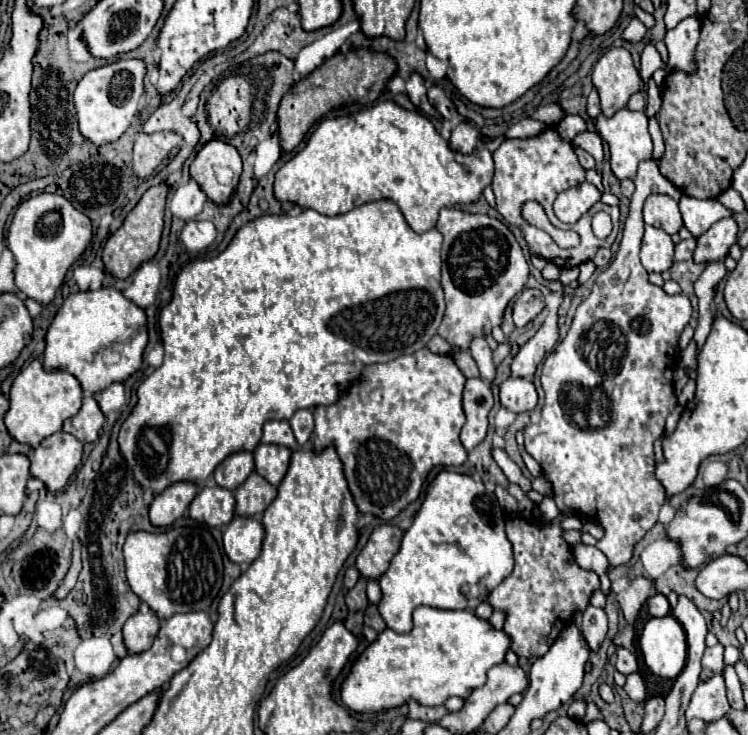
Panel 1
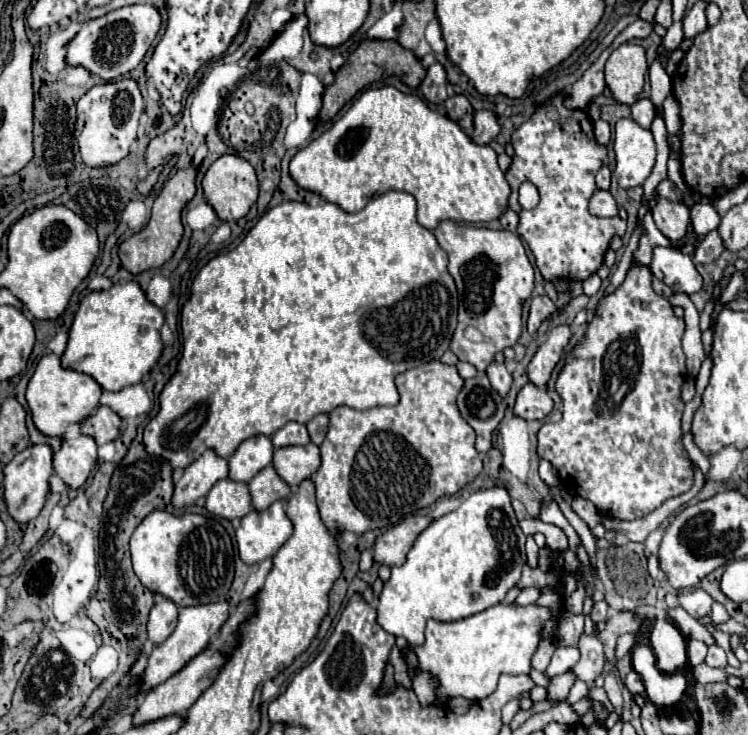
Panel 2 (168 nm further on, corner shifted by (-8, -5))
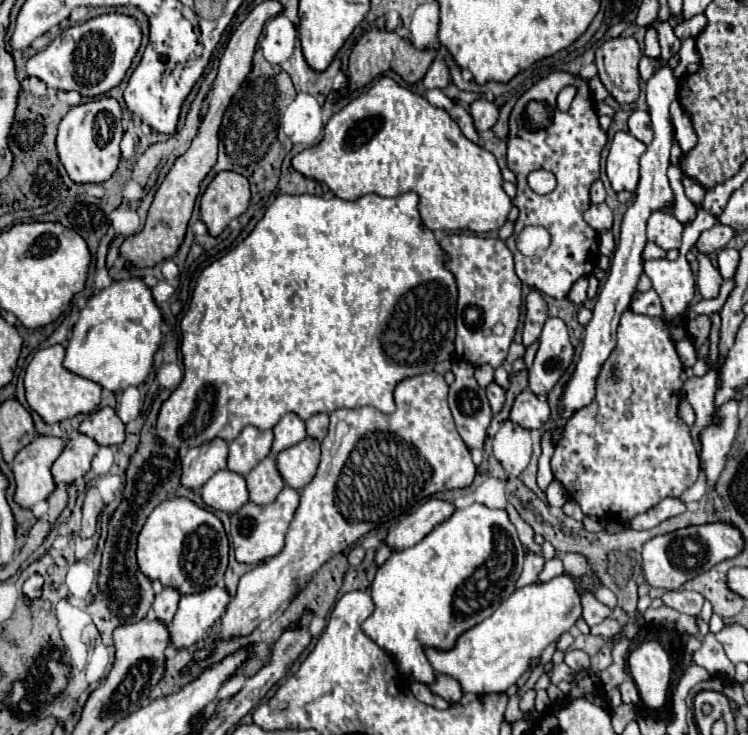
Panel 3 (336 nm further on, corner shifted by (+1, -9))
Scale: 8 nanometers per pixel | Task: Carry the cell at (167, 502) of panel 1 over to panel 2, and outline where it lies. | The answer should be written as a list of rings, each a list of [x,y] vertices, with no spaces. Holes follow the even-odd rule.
[[[207,450],[201,458],[197,458],[175,484],[175,492],[171,504],[175,508],[189,508],[199,498],[207,496],[215,482],[227,478],[227,460],[219,458],[213,450]]]

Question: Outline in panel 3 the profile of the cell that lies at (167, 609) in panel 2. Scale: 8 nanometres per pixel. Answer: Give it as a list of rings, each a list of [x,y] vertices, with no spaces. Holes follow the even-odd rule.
[[[166,586],[160,594],[156,594],[156,600],[154,600],[154,606],[152,606],[156,618],[162,618],[162,622],[170,624],[172,618],[174,618],[174,614],[176,614],[178,602],[180,602],[178,588]]]

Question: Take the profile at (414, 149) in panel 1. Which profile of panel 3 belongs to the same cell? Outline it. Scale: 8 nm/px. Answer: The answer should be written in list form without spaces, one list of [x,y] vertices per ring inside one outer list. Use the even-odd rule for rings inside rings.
[[[382,76],[368,92],[352,98],[352,102],[338,110],[328,120],[322,142],[294,156],[292,166],[304,176],[328,184],[328,188],[344,200],[356,200],[364,194],[398,196],[414,190],[420,196],[422,220],[434,232],[496,232],[508,220],[508,212],[512,208],[512,200],[502,188],[504,180],[496,158],[482,146],[470,142],[446,110],[428,104],[424,96],[410,92],[388,76]]]

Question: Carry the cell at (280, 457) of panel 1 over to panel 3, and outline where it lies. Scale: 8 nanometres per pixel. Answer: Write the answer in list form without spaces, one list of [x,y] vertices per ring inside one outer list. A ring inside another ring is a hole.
[[[304,438],[302,442],[282,450],[276,456],[278,470],[288,486],[296,490],[304,488],[316,474],[320,464],[320,442],[316,438]]]

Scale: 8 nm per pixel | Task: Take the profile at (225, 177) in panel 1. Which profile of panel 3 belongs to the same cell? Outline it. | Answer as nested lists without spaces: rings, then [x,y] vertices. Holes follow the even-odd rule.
[[[220,172],[200,202],[200,218],[210,236],[218,236],[232,218],[242,216],[248,210],[250,186],[246,178],[234,172]]]

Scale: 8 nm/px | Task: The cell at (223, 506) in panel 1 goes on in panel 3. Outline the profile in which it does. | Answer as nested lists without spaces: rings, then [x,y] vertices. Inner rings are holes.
[[[228,468],[218,470],[202,486],[202,500],[212,510],[222,510],[222,512],[234,514],[240,506],[244,506],[250,500],[244,476],[228,470]]]

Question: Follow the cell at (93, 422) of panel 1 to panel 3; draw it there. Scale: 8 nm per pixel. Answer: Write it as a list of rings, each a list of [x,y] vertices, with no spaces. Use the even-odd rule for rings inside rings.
[[[100,408],[90,412],[82,420],[80,432],[94,438],[100,446],[114,446],[124,442],[124,422],[118,418],[114,408]]]

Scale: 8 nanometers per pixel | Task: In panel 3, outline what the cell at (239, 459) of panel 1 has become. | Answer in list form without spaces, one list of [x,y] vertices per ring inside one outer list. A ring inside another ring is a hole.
[[[246,426],[236,440],[230,442],[228,468],[246,476],[262,458],[270,454],[274,434],[272,430],[260,430],[256,426]]]

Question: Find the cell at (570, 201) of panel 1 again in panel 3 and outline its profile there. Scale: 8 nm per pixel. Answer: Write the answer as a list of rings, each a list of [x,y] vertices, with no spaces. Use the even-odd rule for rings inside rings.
[[[602,202],[602,204],[592,204],[586,214],[584,220],[596,230],[596,232],[604,232],[612,228],[612,210]]]

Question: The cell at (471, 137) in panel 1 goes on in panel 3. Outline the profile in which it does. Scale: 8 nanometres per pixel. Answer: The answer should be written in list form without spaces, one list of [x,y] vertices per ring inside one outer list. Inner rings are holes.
[[[480,98],[480,100],[472,102],[470,114],[474,118],[476,130],[482,134],[482,132],[490,130],[496,124],[496,120],[498,120],[498,106],[494,102],[488,102],[486,98]]]

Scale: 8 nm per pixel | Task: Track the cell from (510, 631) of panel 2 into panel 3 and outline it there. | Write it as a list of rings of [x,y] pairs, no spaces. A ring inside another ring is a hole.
[[[560,574],[544,584],[532,582],[518,588],[490,618],[462,634],[454,650],[448,650],[446,654],[426,650],[430,664],[438,674],[456,678],[464,692],[474,692],[480,696],[490,692],[506,692],[530,668],[530,662],[540,658],[546,646],[556,642],[576,624],[576,620],[582,616],[582,592],[592,592],[598,582],[600,580],[596,576],[582,576],[576,580],[570,574]]]

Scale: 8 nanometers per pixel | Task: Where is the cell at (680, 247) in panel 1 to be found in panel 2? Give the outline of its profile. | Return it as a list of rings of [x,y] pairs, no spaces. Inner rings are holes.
[[[713,230],[713,232],[709,232],[707,236],[703,236],[701,244],[697,246],[697,250],[695,250],[695,254],[693,254],[693,262],[695,262],[695,264],[709,264],[709,262],[717,260],[723,250],[725,250],[725,248],[723,248],[723,242],[721,242],[717,230]]]

